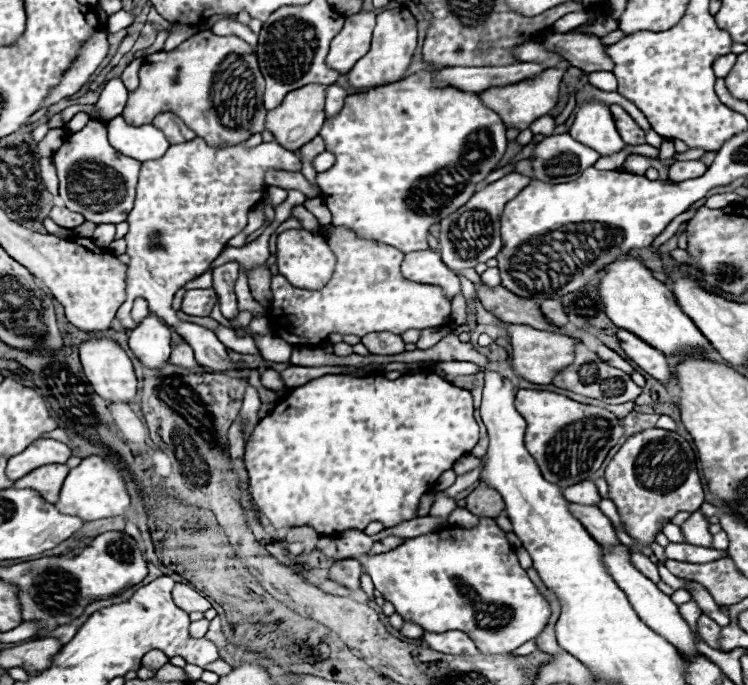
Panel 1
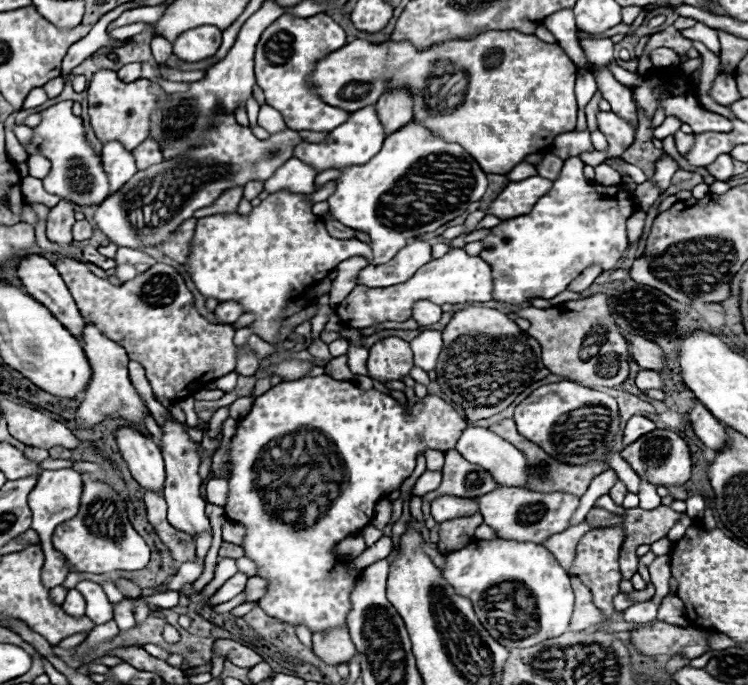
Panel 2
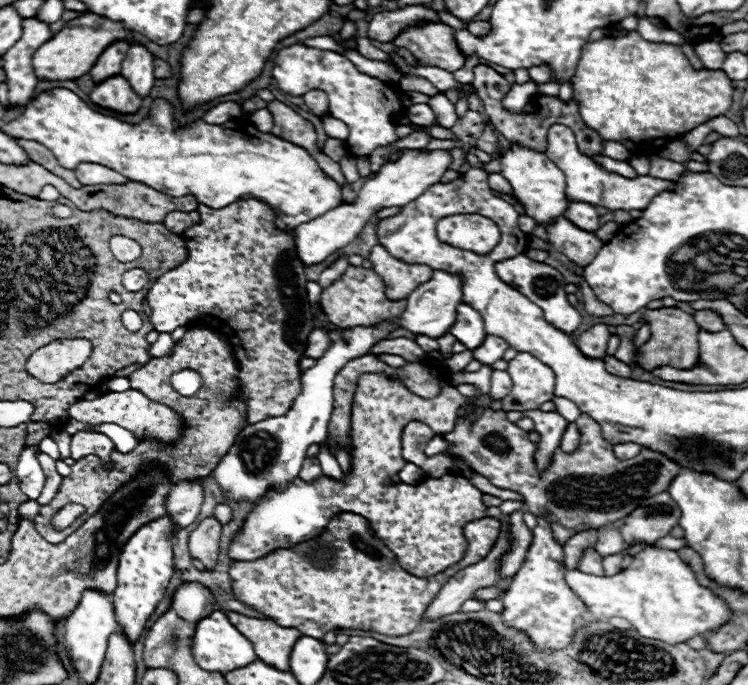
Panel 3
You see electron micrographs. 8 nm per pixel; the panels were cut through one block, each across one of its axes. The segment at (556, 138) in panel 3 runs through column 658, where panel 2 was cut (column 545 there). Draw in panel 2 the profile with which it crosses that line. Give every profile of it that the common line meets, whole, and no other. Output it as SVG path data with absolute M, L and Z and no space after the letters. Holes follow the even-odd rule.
M530 176L520 182L510 182L490 204L488 214L498 216L500 220L528 214L538 202L538 198L542 198L550 188L552 188L552 180L540 176Z

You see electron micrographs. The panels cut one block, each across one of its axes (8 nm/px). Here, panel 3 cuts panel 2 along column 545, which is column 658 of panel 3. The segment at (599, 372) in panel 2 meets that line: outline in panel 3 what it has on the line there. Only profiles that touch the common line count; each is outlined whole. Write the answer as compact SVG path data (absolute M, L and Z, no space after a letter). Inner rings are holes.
M658 308L646 310L644 320L650 324L650 340L640 348L640 364L646 370L652 370L660 364L670 364L676 368L692 368L698 358L698 324L694 316L682 312L680 308Z

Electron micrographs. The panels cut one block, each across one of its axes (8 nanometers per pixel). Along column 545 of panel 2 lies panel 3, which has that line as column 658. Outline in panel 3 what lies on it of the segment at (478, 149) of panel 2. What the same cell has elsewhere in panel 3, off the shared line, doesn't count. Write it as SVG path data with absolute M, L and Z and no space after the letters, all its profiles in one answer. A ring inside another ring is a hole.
M636 30L628 32L626 36L616 36L616 38L600 38L600 40L594 40L594 42L588 42L582 46L582 54L580 54L580 62L578 62L578 68L576 68L576 74L572 78L572 96L574 100L578 102L578 110L580 110L580 116L582 120L586 122L588 128L596 130L604 140L614 140L614 142L620 142L624 144L630 152L634 154L652 154L656 152L656 148L664 146L670 138L676 138L676 136L682 136L686 132L690 132L692 128L696 128L698 124L704 124L706 120L710 118L716 118L716 116L724 116L730 106L732 106L732 84L730 84L730 78L722 72L722 70L694 70L692 64L688 62L688 58L682 54L680 46L676 44L666 44L666 42L648 42L644 40Z

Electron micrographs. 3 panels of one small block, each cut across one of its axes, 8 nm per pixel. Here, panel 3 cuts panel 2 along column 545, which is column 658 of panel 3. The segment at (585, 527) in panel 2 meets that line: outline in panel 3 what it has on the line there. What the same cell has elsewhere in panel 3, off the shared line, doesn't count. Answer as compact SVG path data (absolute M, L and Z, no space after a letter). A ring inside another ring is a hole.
M668 536L668 538L662 538L660 542L656 542L654 546L666 548L666 550L680 550L680 548L686 548L688 542L684 538L672 538L672 536Z

